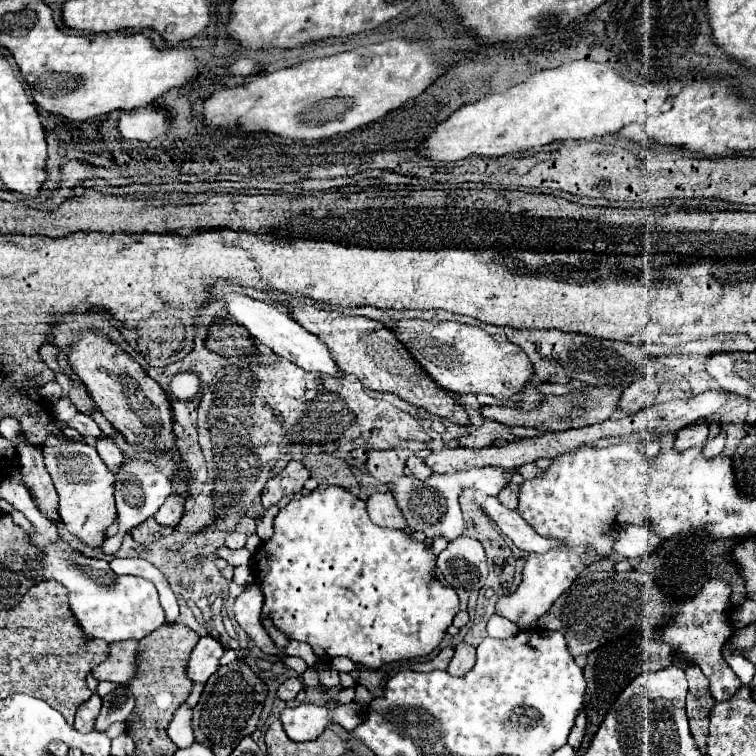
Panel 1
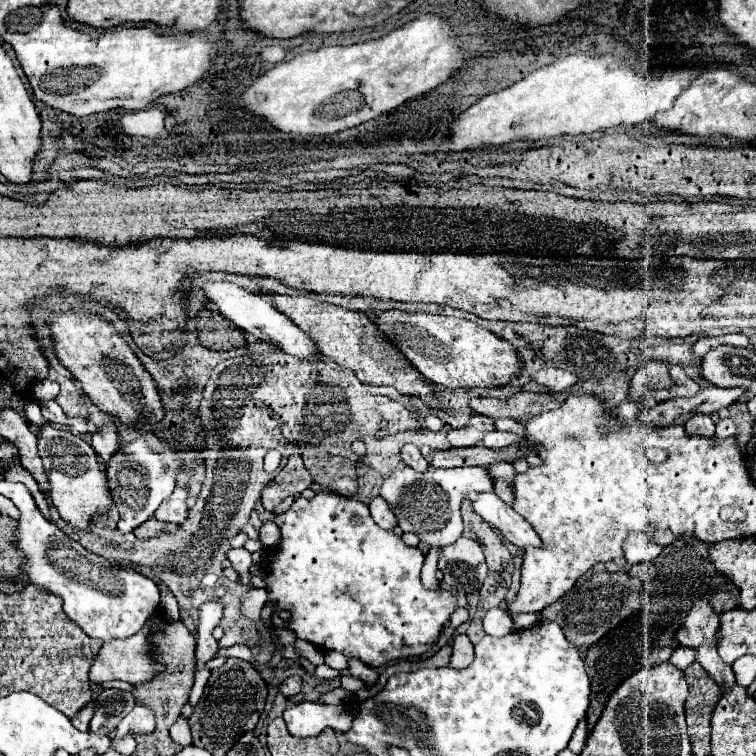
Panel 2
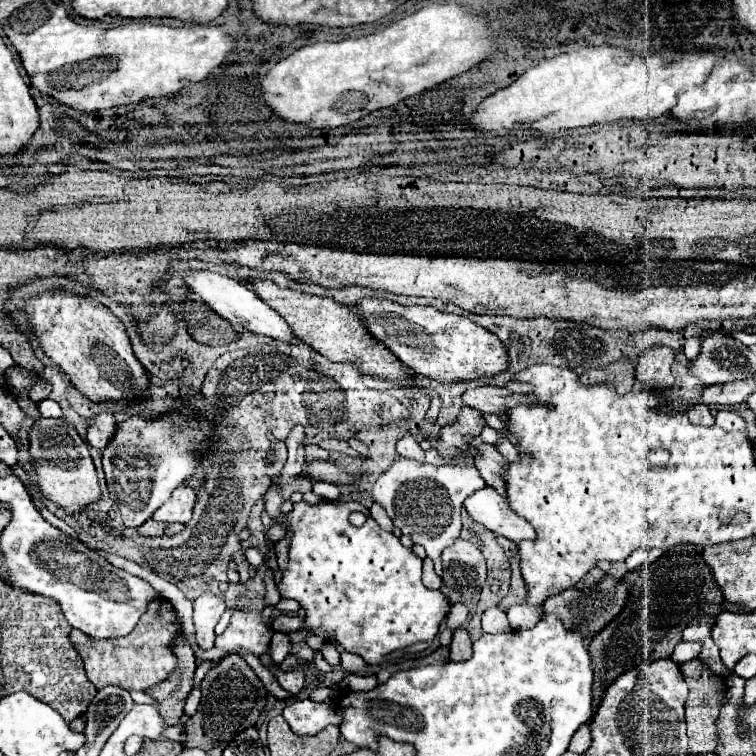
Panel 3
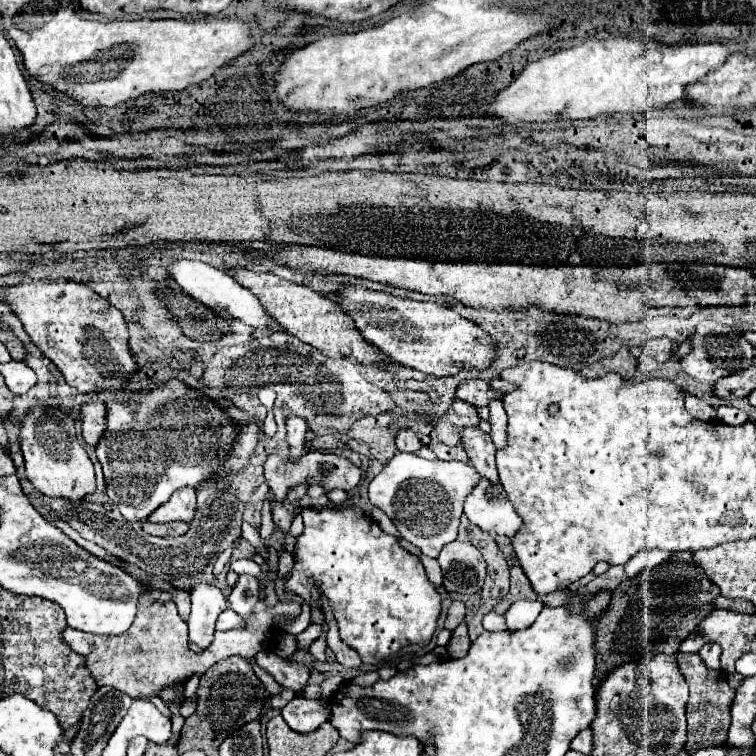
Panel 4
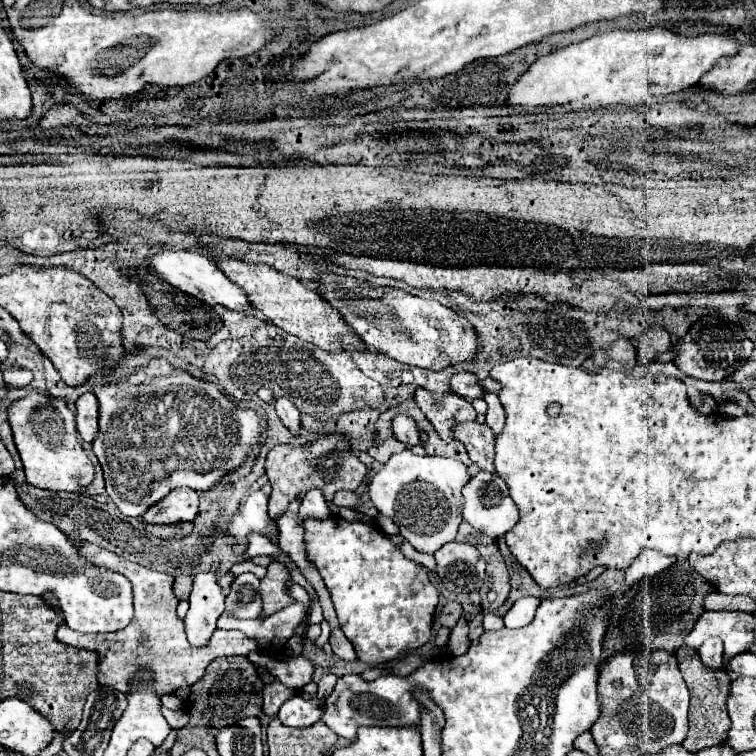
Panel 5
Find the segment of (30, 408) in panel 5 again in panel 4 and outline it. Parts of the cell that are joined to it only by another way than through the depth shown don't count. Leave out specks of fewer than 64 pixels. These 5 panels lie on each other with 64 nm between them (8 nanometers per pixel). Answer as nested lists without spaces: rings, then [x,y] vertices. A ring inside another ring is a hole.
[[[42,402],[32,406],[20,420],[20,448],[24,454],[26,476],[36,490],[48,496],[62,496],[72,500],[82,500],[86,494],[94,492],[96,480],[92,460],[78,442],[74,418],[62,408],[44,408]]]

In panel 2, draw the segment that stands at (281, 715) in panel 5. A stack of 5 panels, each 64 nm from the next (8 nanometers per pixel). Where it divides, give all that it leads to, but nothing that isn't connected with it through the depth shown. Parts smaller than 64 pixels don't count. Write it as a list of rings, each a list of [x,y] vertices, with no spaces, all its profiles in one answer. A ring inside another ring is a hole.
[[[298,702],[284,710],[284,720],[292,736],[308,738],[320,734],[326,726],[346,732],[352,724],[352,710],[348,710],[348,706]]]

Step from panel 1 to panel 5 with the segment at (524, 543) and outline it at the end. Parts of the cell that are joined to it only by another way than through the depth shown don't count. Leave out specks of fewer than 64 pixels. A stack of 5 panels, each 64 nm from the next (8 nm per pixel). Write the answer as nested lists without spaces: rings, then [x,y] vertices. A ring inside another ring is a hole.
[[[476,472],[470,476],[468,484],[464,486],[464,512],[462,518],[476,528],[478,532],[492,536],[492,538],[500,538],[504,536],[516,522],[518,522],[518,508],[512,502],[508,488],[504,484],[504,480],[498,474],[492,472]]]

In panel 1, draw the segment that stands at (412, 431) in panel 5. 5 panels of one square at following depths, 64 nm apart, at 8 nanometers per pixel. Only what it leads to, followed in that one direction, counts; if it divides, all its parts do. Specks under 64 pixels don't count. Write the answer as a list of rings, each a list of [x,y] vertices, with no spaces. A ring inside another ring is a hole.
[[[410,452],[410,456],[406,458],[406,466],[416,478],[428,478],[432,474],[432,470],[428,466],[424,466],[424,460],[416,452]]]

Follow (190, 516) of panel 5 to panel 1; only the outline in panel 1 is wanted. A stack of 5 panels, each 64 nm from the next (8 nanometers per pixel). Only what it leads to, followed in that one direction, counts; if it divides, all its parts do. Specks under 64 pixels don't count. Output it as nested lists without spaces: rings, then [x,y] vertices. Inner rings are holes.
[[[170,494],[154,518],[164,526],[176,526],[182,514],[184,514],[184,498],[180,494]]]

